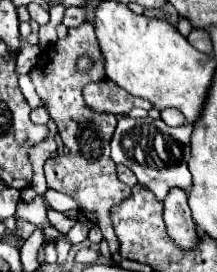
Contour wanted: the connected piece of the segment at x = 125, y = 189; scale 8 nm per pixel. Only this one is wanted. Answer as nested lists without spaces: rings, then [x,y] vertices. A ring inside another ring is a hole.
[[[84,22],[76,28],[68,28],[68,36],[62,40],[56,40],[52,46],[48,46],[40,58],[38,64],[28,72],[36,92],[40,94],[42,100],[46,100],[48,114],[56,120],[60,138],[68,152],[64,156],[58,156],[54,160],[46,160],[44,172],[46,172],[46,182],[48,188],[64,192],[80,202],[80,210],[92,210],[98,214],[98,228],[102,230],[104,238],[110,244],[110,252],[116,254],[120,250],[120,242],[114,234],[112,220],[110,220],[110,210],[112,206],[120,204],[124,198],[130,194],[130,186],[118,180],[116,176],[116,164],[110,158],[110,140],[116,128],[116,116],[114,114],[96,114],[94,110],[88,110],[84,98],[82,98],[82,88],[90,82],[104,80],[104,56],[98,46],[98,38],[94,32],[94,26],[90,22]],[[88,54],[94,60],[94,66],[90,72],[80,74],[76,70],[76,60],[78,56]]]

